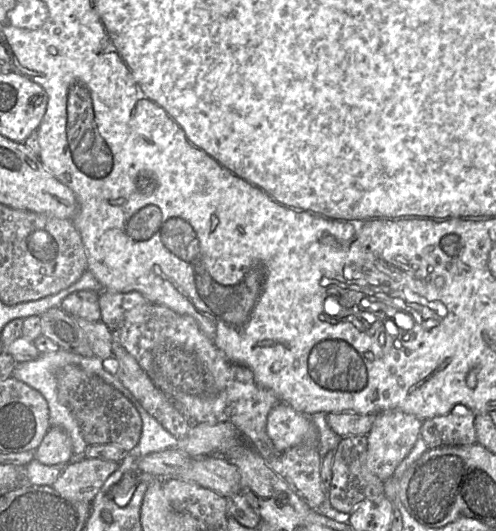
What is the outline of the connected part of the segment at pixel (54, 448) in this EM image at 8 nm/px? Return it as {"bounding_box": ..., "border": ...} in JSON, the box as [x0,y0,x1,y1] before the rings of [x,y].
{"bounding_box":[34,426,74,465],"border":[[[58,426],[50,427],[34,452],[35,459],[44,465],[67,464],[74,455],[69,434]]]}

